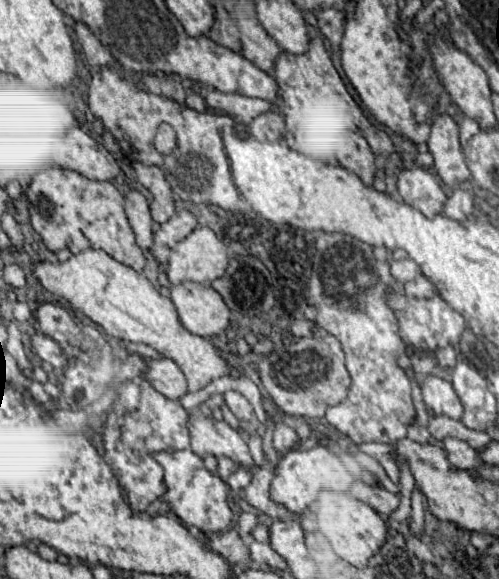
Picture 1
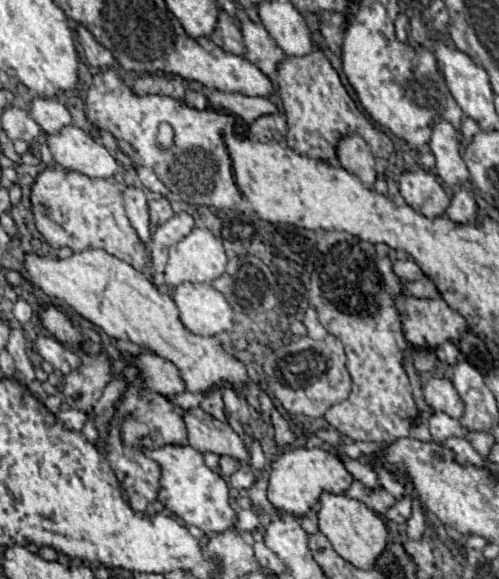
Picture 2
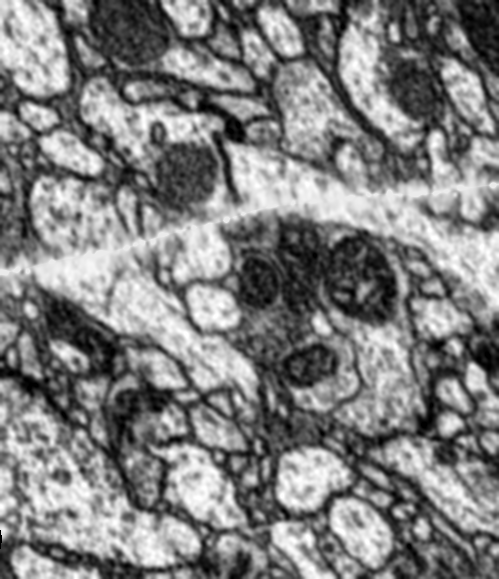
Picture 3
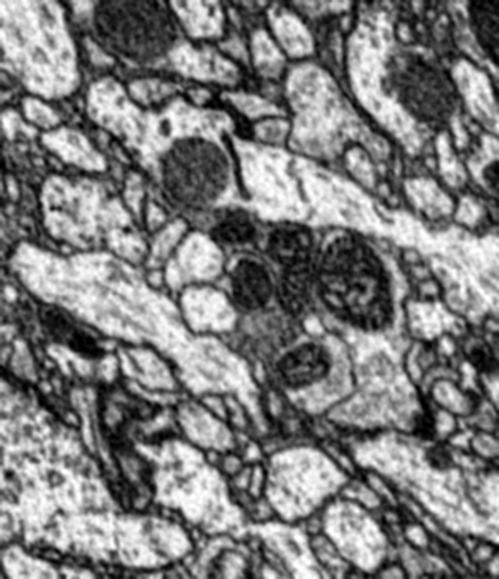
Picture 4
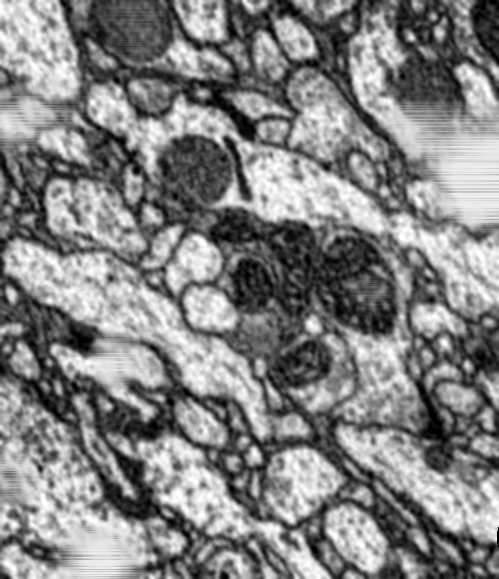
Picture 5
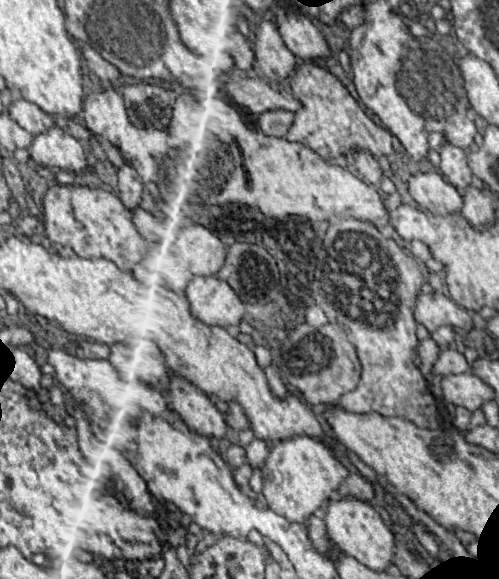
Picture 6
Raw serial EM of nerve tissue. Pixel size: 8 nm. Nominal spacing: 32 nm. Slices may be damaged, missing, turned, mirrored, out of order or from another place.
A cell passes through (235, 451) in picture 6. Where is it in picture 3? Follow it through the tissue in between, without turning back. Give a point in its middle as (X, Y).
(236, 463)

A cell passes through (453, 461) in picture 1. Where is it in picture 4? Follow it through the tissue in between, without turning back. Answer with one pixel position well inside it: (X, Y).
(460, 440)

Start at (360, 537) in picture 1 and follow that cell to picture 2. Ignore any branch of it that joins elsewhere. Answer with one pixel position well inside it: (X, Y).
(356, 533)

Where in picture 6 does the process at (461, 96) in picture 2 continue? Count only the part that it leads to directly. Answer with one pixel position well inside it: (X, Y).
(485, 93)

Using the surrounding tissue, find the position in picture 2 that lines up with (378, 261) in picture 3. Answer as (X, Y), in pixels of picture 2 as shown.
(371, 263)

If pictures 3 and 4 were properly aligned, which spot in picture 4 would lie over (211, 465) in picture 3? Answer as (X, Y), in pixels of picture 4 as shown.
(204, 467)

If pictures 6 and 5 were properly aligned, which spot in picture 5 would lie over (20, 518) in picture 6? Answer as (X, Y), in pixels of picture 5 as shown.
(22, 510)

